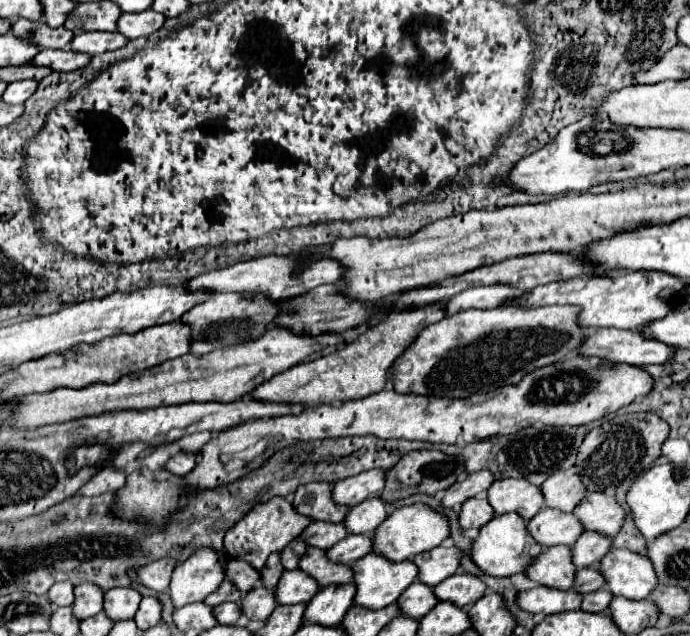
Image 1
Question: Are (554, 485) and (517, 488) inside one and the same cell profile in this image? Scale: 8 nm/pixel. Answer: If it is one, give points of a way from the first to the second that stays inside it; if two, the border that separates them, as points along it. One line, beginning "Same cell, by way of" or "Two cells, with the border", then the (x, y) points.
Two cells, with the border (541, 486), (541, 492), (544, 493), (545, 497), (545, 506)

